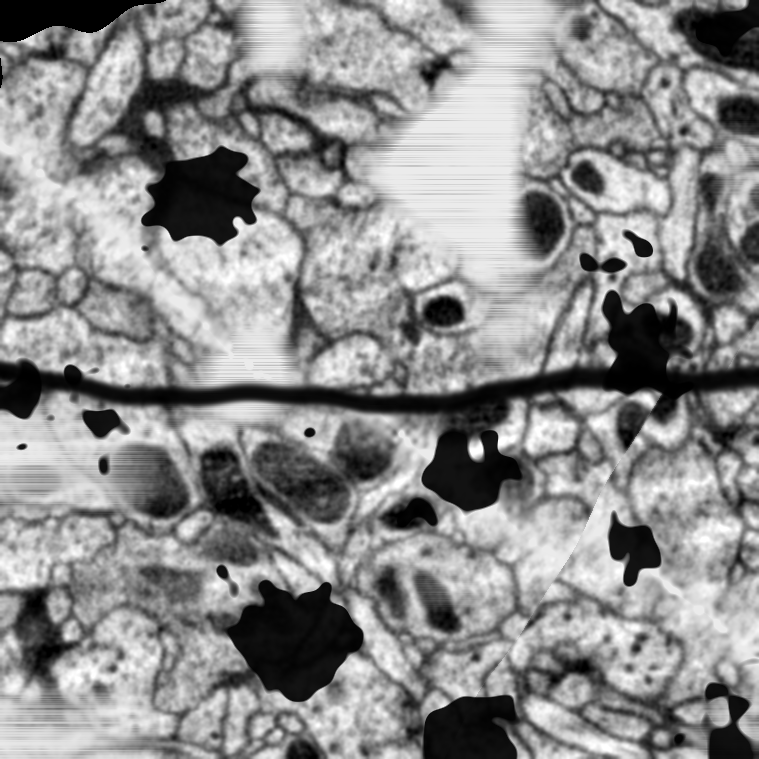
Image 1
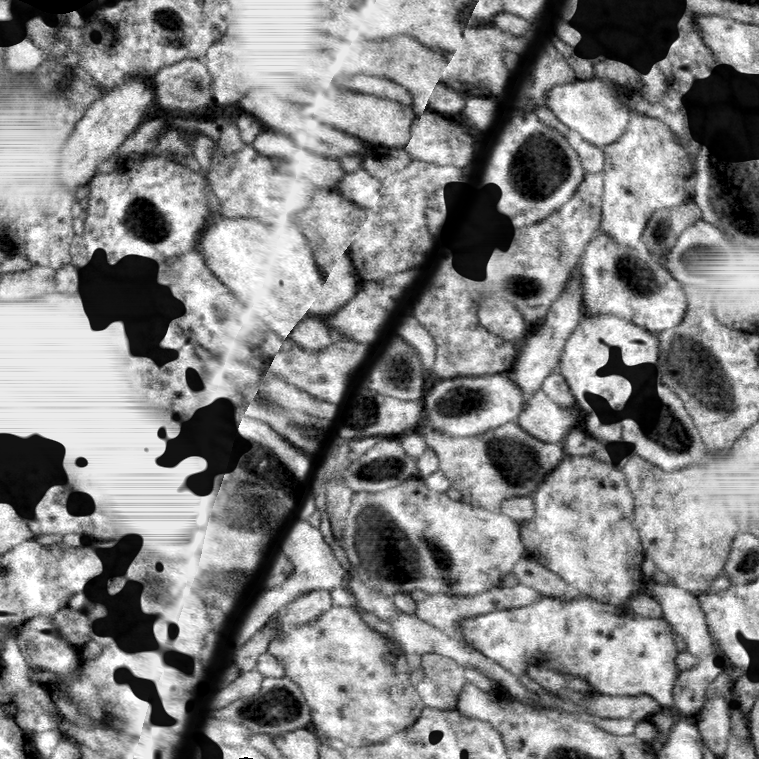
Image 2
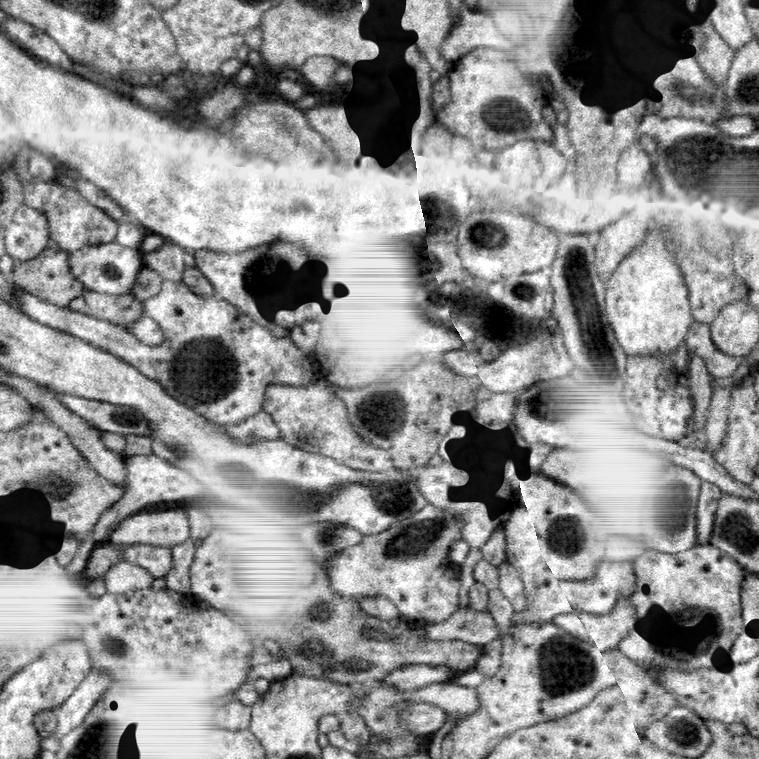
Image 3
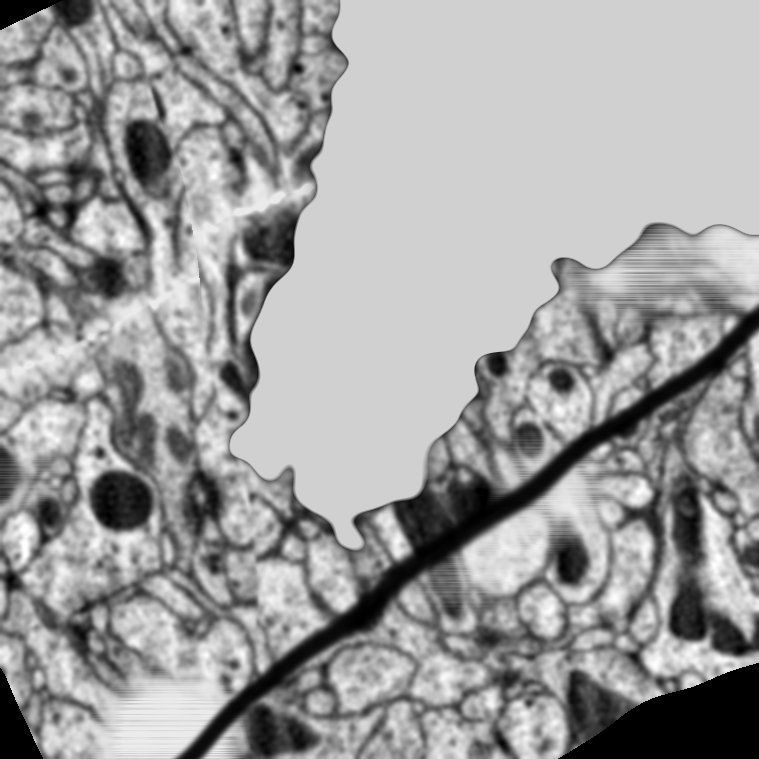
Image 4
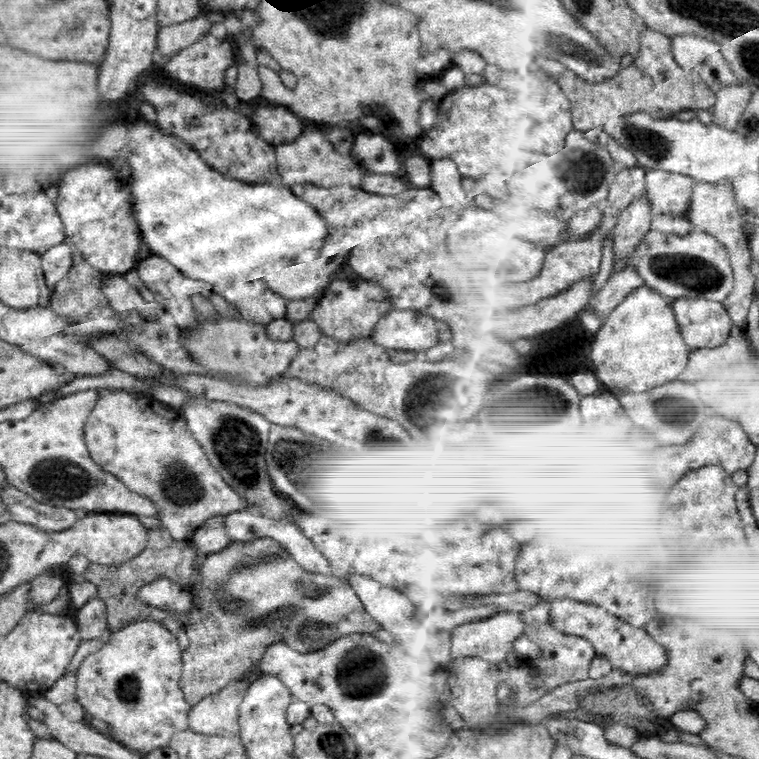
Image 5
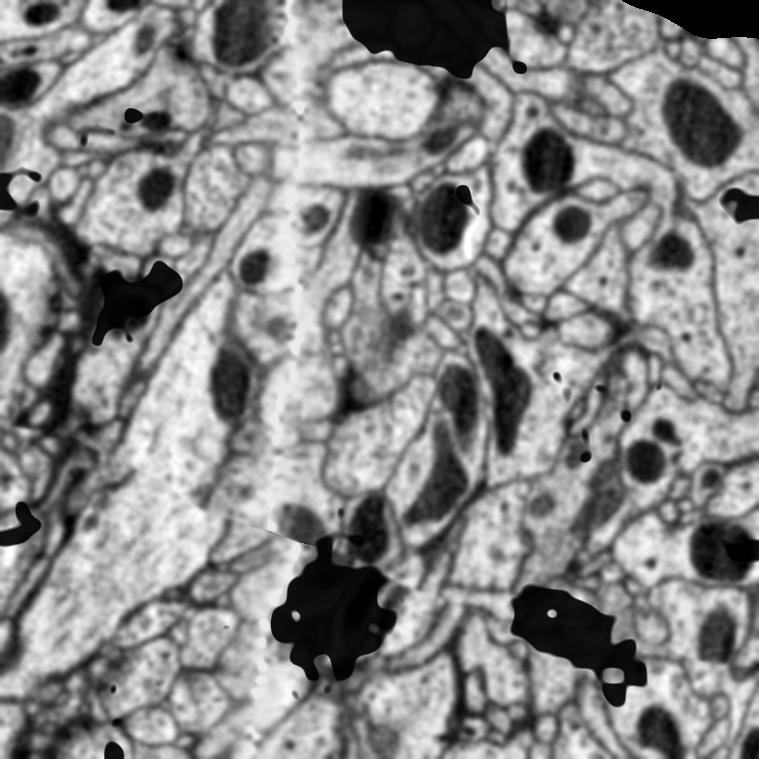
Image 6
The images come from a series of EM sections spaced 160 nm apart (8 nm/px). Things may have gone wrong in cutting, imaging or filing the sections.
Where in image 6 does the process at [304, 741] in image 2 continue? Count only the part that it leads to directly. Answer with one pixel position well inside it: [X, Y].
[712, 550]

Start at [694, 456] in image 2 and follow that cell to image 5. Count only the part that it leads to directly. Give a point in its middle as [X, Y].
[673, 413]

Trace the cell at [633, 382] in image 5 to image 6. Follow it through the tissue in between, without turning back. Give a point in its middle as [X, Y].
[383, 99]

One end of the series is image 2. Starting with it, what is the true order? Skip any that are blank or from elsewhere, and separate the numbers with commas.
2, 1, 5, 4, 6, 3

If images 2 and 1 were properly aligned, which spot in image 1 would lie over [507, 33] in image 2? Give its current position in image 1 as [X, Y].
[452, 65]

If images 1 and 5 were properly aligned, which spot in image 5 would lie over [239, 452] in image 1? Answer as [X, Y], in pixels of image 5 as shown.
[260, 444]

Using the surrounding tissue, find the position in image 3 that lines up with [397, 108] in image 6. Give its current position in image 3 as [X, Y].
[637, 336]

